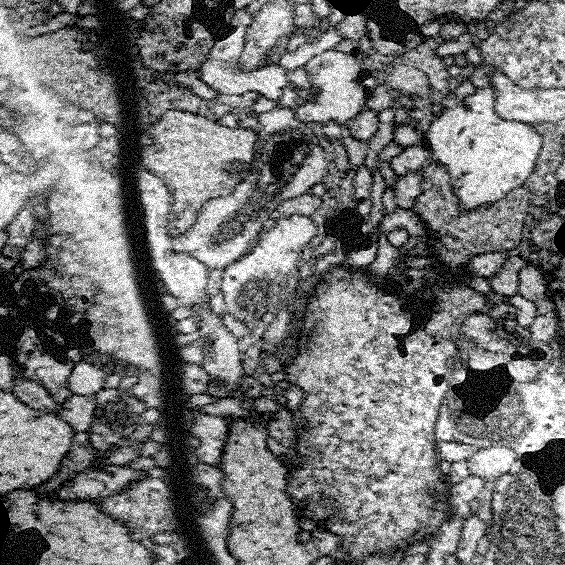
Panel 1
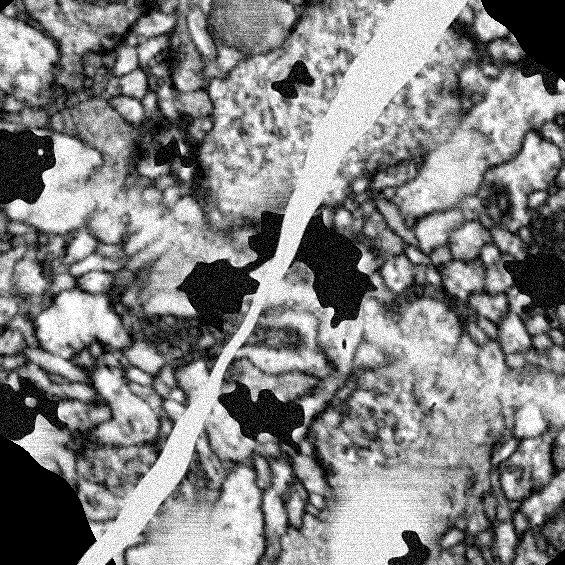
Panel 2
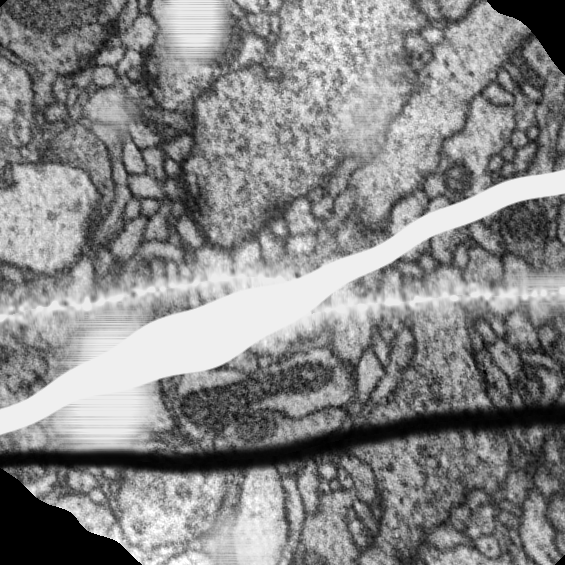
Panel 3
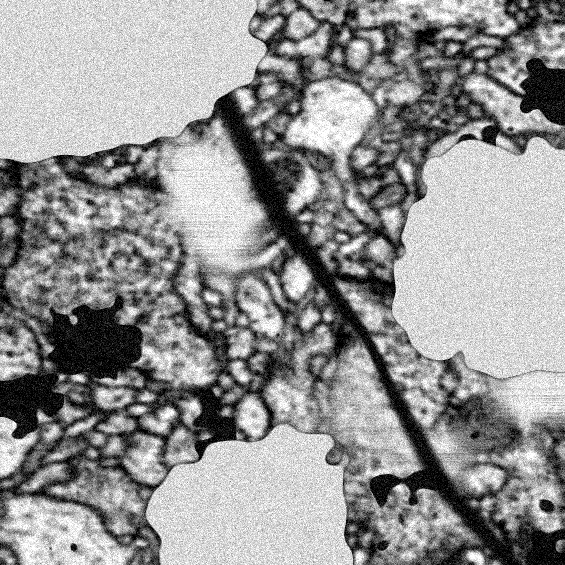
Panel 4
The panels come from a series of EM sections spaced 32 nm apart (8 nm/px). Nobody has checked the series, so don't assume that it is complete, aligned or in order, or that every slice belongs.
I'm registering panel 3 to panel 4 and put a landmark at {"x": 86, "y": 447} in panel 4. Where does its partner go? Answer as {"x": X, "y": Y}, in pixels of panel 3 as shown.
{"x": 563, "y": 344}

